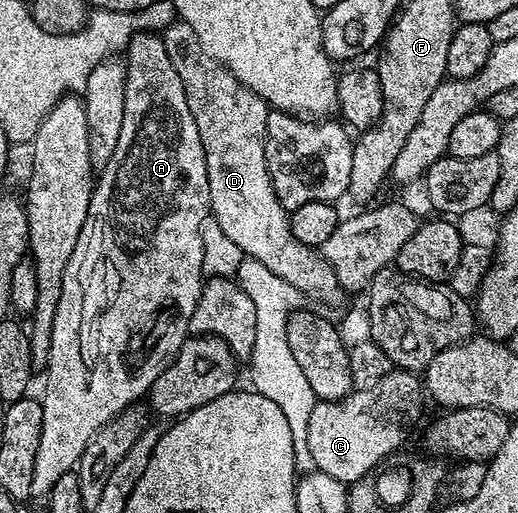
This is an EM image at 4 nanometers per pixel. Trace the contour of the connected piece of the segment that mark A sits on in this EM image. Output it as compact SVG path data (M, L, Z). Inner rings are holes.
M142 31L140 34L130 38L130 44L127 45L124 52L124 62L126 65L124 125L120 125L120 141L116 145L116 153L112 153L108 165L101 168L100 174L93 184L90 192L90 204L88 205L88 217L84 221L84 229L80 229L80 237L76 237L76 249L72 249L72 257L68 257L68 269L64 269L64 281L60 285L60 303L56 305L56 321L52 325L50 356L44 368L44 374L46 374L46 392L40 395L40 402L44 409L44 421L40 429L40 449L36 449L36 466L32 469L32 496L34 497L40 497L40 495L42 495L42 497L49 496L52 485L56 485L57 479L64 477L64 473L68 473L77 468L84 449L90 444L95 433L104 425L108 425L108 421L112 421L121 411L125 411L127 407L137 404L139 402L138 398L140 398L141 395L143 398L143 396L149 392L150 386L156 381L156 377L160 377L160 373L164 373L164 369L168 369L173 365L175 357L178 356L180 349L186 344L186 340L191 334L190 322L192 321L192 313L196 309L196 301L200 301L200 293L202 292L202 284L204 282L204 272L202 269L204 245L200 241L200 225L204 225L204 221L210 215L210 190L208 189L208 169L206 168L206 158L204 157L204 145L200 141L200 133L196 129L196 121L188 109L188 97L184 97L184 85L176 73L176 68L172 66L172 57L168 57L168 53L164 49L164 41L162 40L161 34L152 31Z

